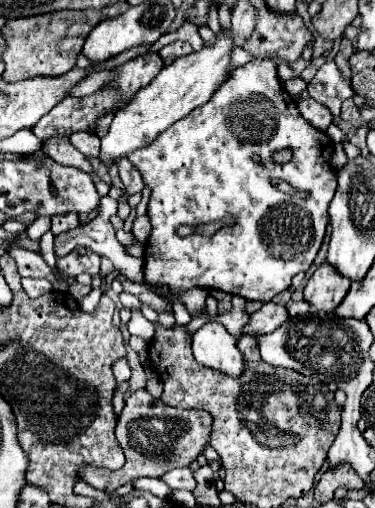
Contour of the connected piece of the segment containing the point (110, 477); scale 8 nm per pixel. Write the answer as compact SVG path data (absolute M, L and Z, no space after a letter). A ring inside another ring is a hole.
M136 390L126 400L126 406L117 420L115 435L125 455L125 463L118 472L106 472L100 468L84 468L82 480L98 490L114 492L122 484L136 478L160 478L172 468L190 466L208 446L212 428L212 416L206 410L182 410L166 406L162 400L152 398L148 390Z

